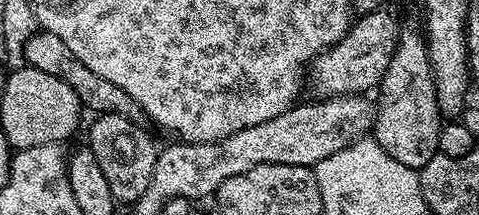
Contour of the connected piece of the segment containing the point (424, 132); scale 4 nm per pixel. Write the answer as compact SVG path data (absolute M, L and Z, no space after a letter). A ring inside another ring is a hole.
M403 32L399 36L398 48L388 63L388 71L384 71L378 95L372 140L380 143L392 159L404 163L404 167L421 171L439 153L440 131L444 124L444 116L437 105L429 53L421 32Z

